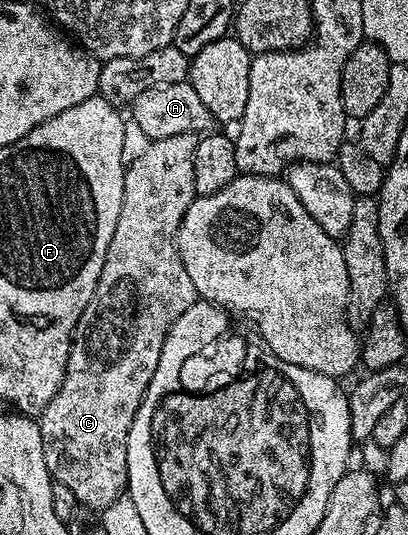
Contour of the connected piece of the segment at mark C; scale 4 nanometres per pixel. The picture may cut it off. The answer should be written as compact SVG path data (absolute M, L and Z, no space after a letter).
M179 134L166 136L149 141L146 152L138 156L138 160L127 163L124 172L124 191L122 192L122 212L118 212L118 224L114 224L114 236L110 236L110 248L106 252L106 264L102 268L102 276L98 280L98 288L94 288L94 296L90 296L90 304L80 317L76 326L76 336L72 339L70 356L66 364L66 372L54 400L46 404L46 408L38 415L40 431L42 432L42 456L46 456L46 468L50 472L53 482L66 484L70 492L74 492L77 503L89 510L102 512L114 500L118 500L125 493L128 484L128 469L126 468L126 444L130 436L130 424L134 424L134 416L144 399L146 388L150 388L150 380L154 380L154 372L158 368L158 356L162 356L162 344L178 316L190 308L198 300L194 283L186 272L186 264L182 264L182 256L178 252L176 237L182 224L182 216L186 216L186 208L198 197L194 188L194 152L198 141L196 134Z

